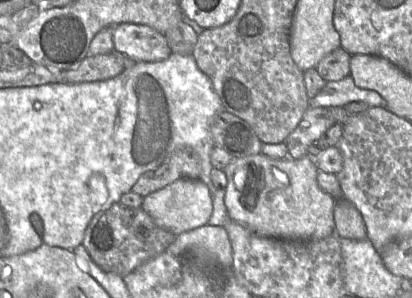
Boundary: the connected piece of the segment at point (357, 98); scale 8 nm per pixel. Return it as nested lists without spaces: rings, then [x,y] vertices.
[[[351,75],[338,81],[328,81],[316,96],[309,99],[309,107],[344,107],[351,102],[386,108],[386,101],[379,93],[357,87]]]

